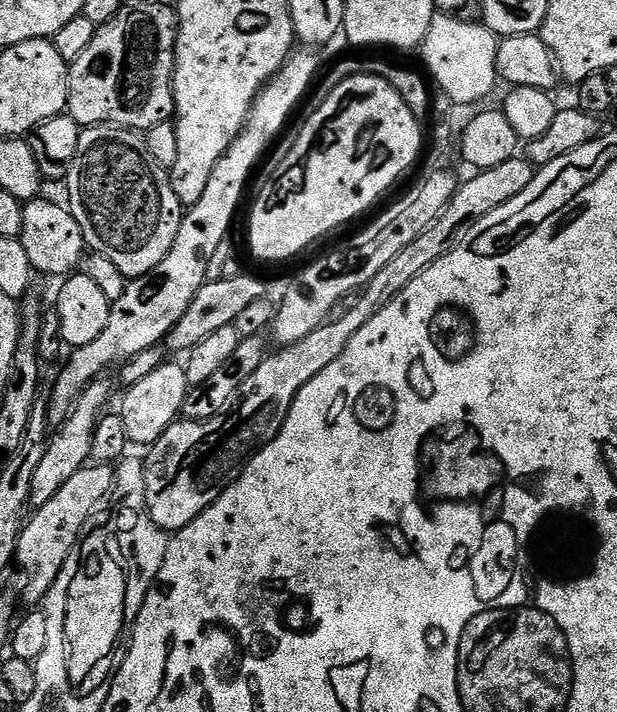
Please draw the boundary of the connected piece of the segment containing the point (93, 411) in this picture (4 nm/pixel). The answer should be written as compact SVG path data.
M103 379L93 380L88 389L76 399L76 407L67 416L63 424L55 429L54 435L49 439L46 454L42 454L42 462L38 464L38 470L34 470L34 482L30 482L29 509L35 510L46 506L66 481L74 478L80 468L85 467L92 460L92 443L96 427L100 417L105 415L108 399L112 396L112 388L104 384Z

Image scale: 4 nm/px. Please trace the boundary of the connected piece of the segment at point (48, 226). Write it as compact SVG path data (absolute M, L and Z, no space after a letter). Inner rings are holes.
M37 198L24 204L20 241L30 257L33 273L67 278L81 267L86 256L82 226L78 226L74 214L63 203L44 199Z

